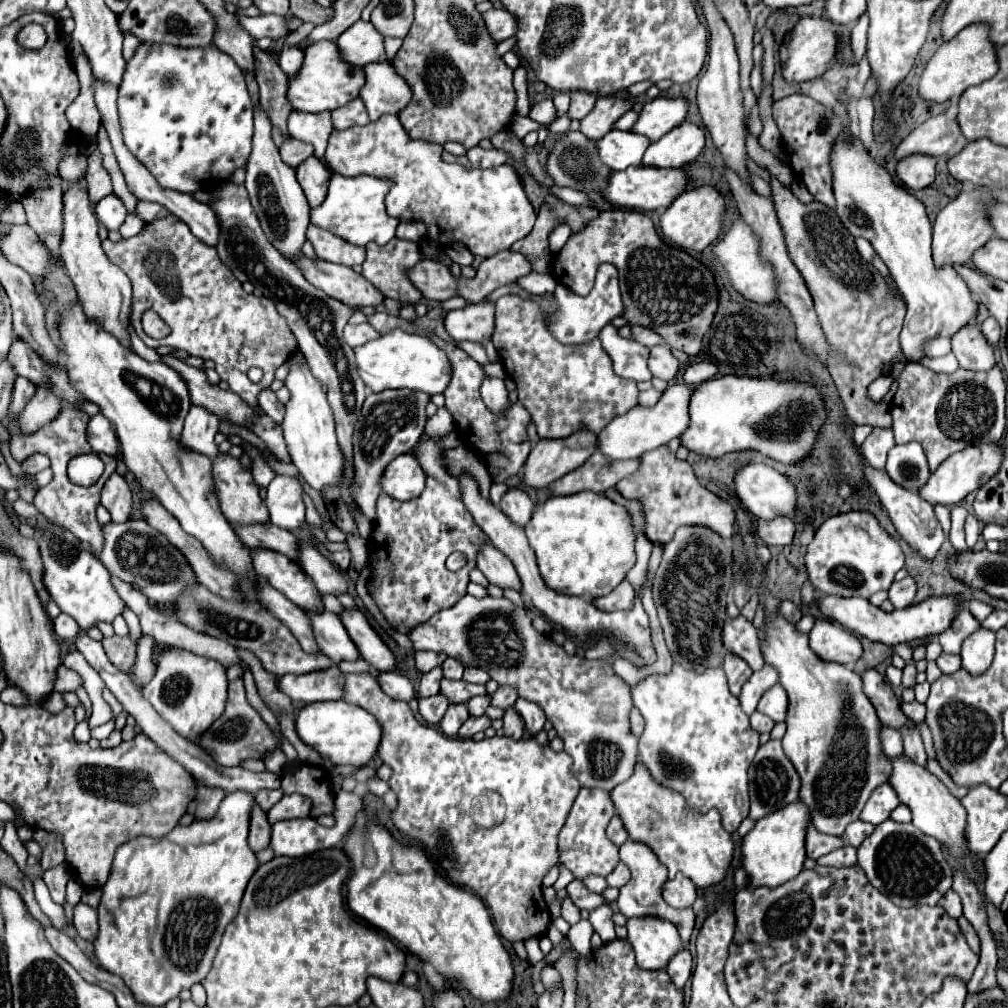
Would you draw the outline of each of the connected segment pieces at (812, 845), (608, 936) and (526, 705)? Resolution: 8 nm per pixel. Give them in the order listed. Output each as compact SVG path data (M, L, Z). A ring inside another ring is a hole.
M813 825L807 827L807 837L805 837L805 849L807 849L807 857L811 859L819 859L821 855L831 853L833 849L841 847L845 843L843 837L833 837L833 835L825 835L819 833Z
M601 905L601 907L597 907L589 913L589 921L591 921L595 933L599 933L599 937L603 939L603 943L609 943L609 941L617 939L611 915L613 915L613 911L611 911L609 905Z
M517 699L515 709L517 709L517 713L521 715L521 719L525 723L527 735L535 737L543 729L543 725L545 725L545 713L541 713L541 707L535 705L535 703L531 703L531 701Z

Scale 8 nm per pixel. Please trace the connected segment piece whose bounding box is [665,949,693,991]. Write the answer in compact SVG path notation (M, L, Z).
M687 949L679 951L679 953L669 961L669 965L667 965L665 971L669 973L673 985L675 985L679 991L683 989L683 985L687 983L689 975L691 975L691 967L693 967L693 959L691 959L691 953L689 953Z

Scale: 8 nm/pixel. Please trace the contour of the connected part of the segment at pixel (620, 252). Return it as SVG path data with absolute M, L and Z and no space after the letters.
M625 209L601 211L599 217L593 219L581 233L571 235L565 247L561 249L561 253L555 255L553 275L557 283L567 285L569 289L573 289L573 293L585 297L593 289L597 265L601 263L613 263L619 269L619 285L621 285L621 295L623 295L623 305L625 305L623 317L627 317L631 325L643 325L643 327L653 329L655 333L663 337L663 341L669 347L681 349L687 355L699 353L701 341L705 333L709 331L713 317L719 309L719 289L709 267L705 267L699 259L691 257L683 249L667 245L659 237L651 217L639 211L625 211Z

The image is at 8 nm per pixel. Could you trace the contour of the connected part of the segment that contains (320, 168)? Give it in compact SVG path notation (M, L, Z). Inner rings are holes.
M309 157L295 171L297 171L297 181L305 191L309 205L311 207L321 205L321 201L325 199L325 185L329 185L329 177L331 177L329 167L317 157Z

